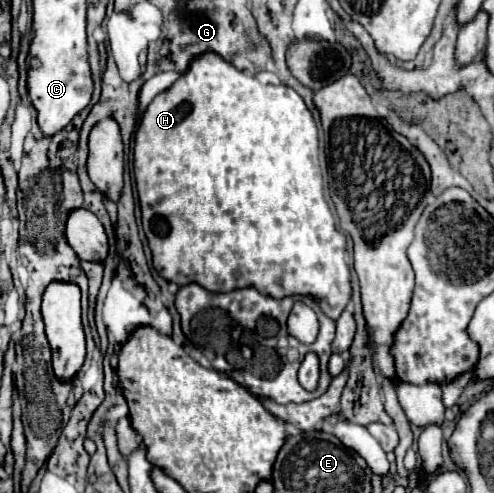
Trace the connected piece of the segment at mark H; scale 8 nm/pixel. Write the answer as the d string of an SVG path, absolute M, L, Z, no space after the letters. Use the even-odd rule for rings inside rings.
M205 53L197 57L183 73L183 77L175 81L175 85L171 85L171 89L159 93L151 101L135 133L135 181L141 201L143 229L151 247L153 267L157 269L157 273L167 281L177 283L179 287L187 283L199 283L213 293L227 293L239 287L255 287L259 293L273 299L283 299L289 295L309 295L319 301L321 311L329 319L337 321L351 299L351 273L345 263L347 237L335 229L335 217L331 215L329 205L323 197L323 179L317 155L317 123L313 119L313 113L307 109L303 97L295 89L287 85L263 85L253 75L241 73L215 53Z

